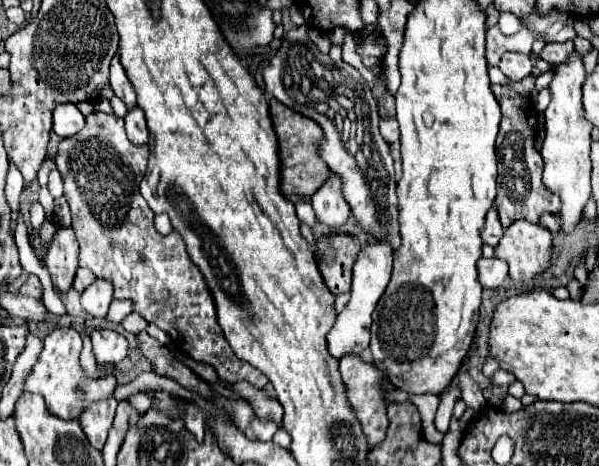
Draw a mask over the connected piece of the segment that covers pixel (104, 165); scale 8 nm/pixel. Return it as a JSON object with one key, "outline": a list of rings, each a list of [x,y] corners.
{"outline":[[[104,112],[88,114],[84,128],[78,134],[64,138],[58,144],[54,162],[58,172],[62,174],[64,196],[72,210],[72,226],[80,242],[80,266],[90,268],[96,278],[112,282],[116,300],[126,300],[126,298],[132,300],[134,312],[146,318],[148,324],[154,324],[160,330],[164,330],[172,338],[172,342],[180,350],[184,350],[192,360],[210,364],[220,380],[228,384],[246,380],[256,388],[264,388],[268,378],[260,370],[252,368],[248,362],[238,360],[232,348],[226,344],[226,338],[222,336],[222,330],[218,328],[216,322],[216,312],[210,292],[206,290],[206,284],[198,268],[190,264],[180,234],[173,231],[169,235],[160,236],[156,232],[152,224],[154,212],[148,208],[146,200],[138,192],[138,186],[148,166],[148,146],[136,148],[134,144],[130,144],[124,132],[124,120],[116,114],[104,114]]]}

